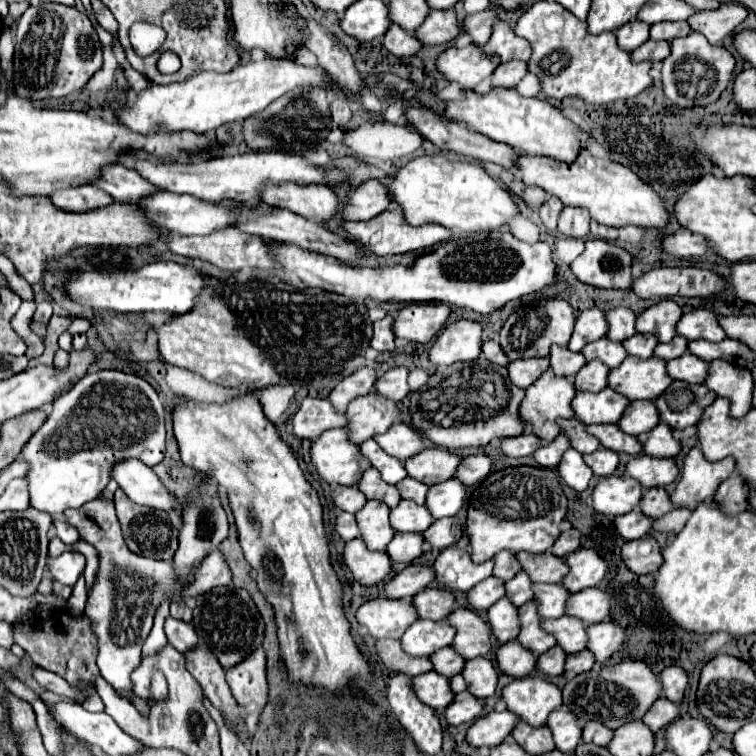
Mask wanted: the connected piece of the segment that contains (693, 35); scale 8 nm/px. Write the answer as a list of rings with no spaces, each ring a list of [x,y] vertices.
[[[690,32],[684,38],[670,42],[672,52],[662,66],[662,86],[666,98],[670,98],[680,108],[708,106],[716,102],[722,90],[730,84],[736,60],[724,46],[712,46],[700,32]]]

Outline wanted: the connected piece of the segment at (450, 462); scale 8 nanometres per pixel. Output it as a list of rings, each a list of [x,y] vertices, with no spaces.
[[[432,446],[422,450],[418,456],[406,460],[404,466],[412,478],[432,486],[450,480],[456,474],[460,462],[462,462],[460,454]]]

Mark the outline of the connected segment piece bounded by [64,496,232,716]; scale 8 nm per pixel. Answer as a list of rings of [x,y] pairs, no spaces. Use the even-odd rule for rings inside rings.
[[[108,496],[92,500],[82,508],[66,510],[64,518],[68,524],[78,528],[82,540],[92,542],[96,546],[100,556],[100,570],[96,576],[96,584],[102,584],[102,596],[94,596],[94,612],[86,612],[92,624],[92,630],[98,638],[98,658],[96,658],[98,670],[102,678],[114,686],[114,690],[130,694],[132,704],[140,710],[142,716],[146,716],[148,714],[146,700],[140,700],[138,696],[132,694],[130,674],[142,660],[140,648],[152,628],[152,618],[154,618],[152,612],[158,608],[162,596],[168,596],[168,598],[198,596],[200,592],[206,592],[214,586],[232,584],[230,566],[226,564],[226,558],[220,550],[210,552],[210,556],[202,562],[194,582],[190,586],[184,586],[184,592],[182,592],[182,586],[176,584],[170,562],[136,556],[128,550],[114,512],[114,502]]]

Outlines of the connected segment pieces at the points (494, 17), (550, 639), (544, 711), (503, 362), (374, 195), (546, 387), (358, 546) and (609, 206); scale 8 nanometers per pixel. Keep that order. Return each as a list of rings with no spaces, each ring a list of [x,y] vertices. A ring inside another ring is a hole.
[[[488,8],[488,10],[466,16],[464,18],[464,30],[472,36],[474,44],[484,46],[490,40],[494,22],[498,22],[498,14],[496,14],[494,8]]]
[[[526,602],[524,606],[520,606],[520,618],[522,618],[522,634],[518,636],[518,642],[522,646],[532,650],[536,656],[556,646],[556,638],[540,626],[542,618],[538,614],[536,602]]]
[[[526,676],[510,682],[502,690],[502,700],[530,726],[544,726],[548,716],[562,706],[562,690],[540,676]]]
[[[488,340],[488,342],[484,342],[482,344],[482,352],[484,352],[484,356],[490,360],[490,362],[494,362],[494,364],[500,364],[500,366],[508,366],[508,356],[506,356],[506,352],[502,350],[502,346],[498,344],[498,342],[494,342],[494,340]]]
[[[366,180],[348,194],[346,204],[342,208],[342,220],[344,222],[370,220],[388,206],[390,198],[386,198],[386,188],[378,180]]]
[[[548,368],[530,388],[526,388],[526,396],[520,404],[520,416],[526,422],[530,422],[532,432],[536,436],[540,436],[544,442],[552,442],[562,432],[562,428],[558,426],[556,420],[558,418],[574,418],[574,410],[570,406],[574,394],[576,394],[574,380],[568,376],[556,376],[554,370]]]
[[[354,538],[344,548],[344,562],[362,586],[376,586],[390,580],[392,560],[386,552],[372,552],[362,538]]]
[[[580,150],[578,158],[570,164],[544,156],[524,156],[516,160],[516,170],[526,186],[544,188],[548,194],[558,196],[564,206],[586,208],[600,224],[614,228],[628,224],[642,228],[664,228],[668,224],[664,200],[646,182],[642,182],[630,168],[606,158],[594,158],[586,150]]]

